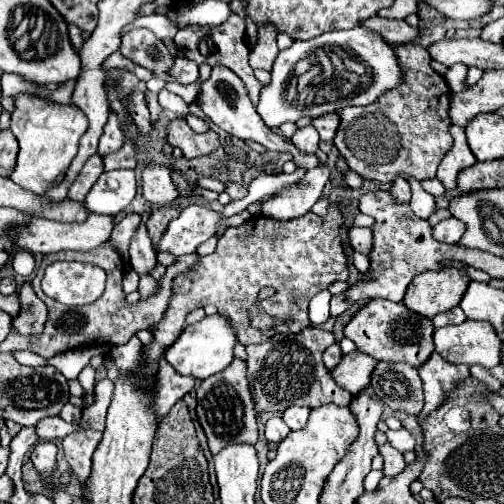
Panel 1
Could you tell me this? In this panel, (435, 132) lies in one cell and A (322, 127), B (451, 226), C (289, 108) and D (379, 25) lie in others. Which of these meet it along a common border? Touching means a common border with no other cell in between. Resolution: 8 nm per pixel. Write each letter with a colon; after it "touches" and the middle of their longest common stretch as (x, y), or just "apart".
A: touches (337, 126)
B: apart
C: touches (386, 91)
D: touches (402, 43)

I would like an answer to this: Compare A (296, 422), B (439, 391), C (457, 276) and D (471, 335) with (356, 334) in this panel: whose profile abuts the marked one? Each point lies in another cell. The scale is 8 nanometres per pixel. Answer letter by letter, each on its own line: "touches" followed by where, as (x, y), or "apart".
A: apart
B: touches (426, 361)
C: touches (415, 312)
D: touches (432, 340)

